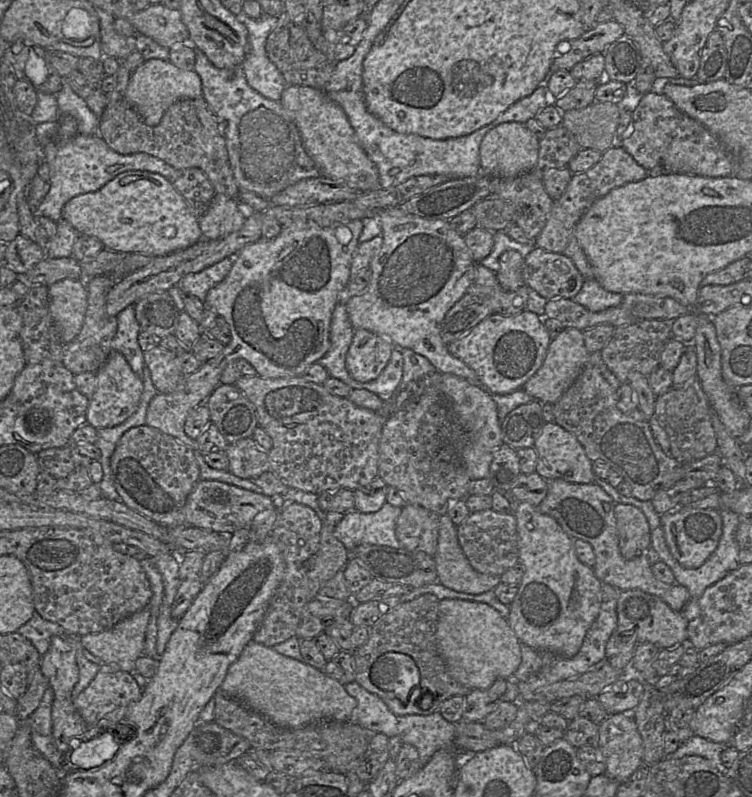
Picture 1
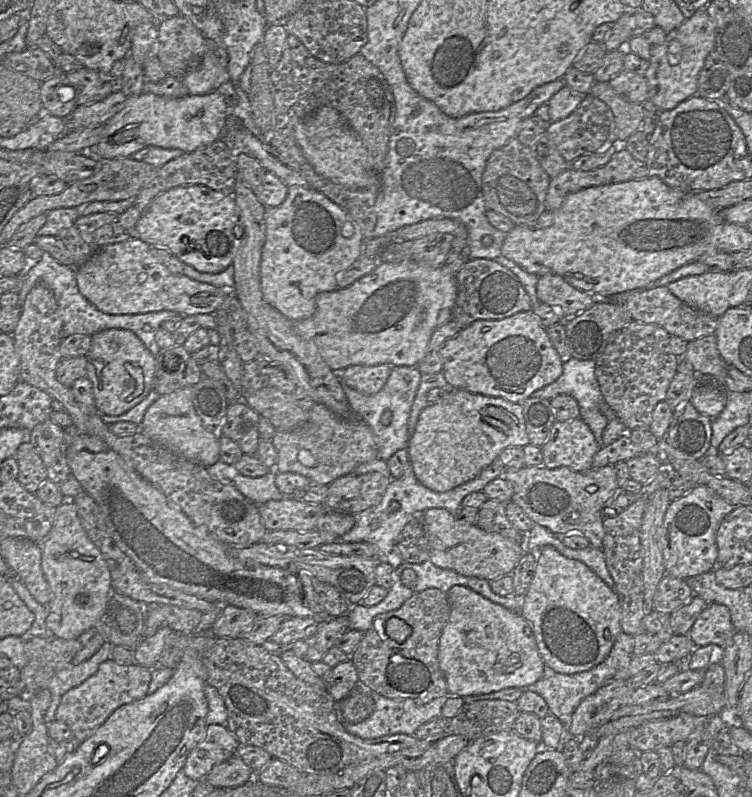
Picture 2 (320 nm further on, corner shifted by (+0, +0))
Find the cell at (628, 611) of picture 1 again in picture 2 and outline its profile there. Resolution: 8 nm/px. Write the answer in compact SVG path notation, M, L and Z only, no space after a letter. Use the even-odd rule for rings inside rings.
M709 603L698 615L688 636L696 647L714 644L724 648L735 631L729 609L722 604Z

